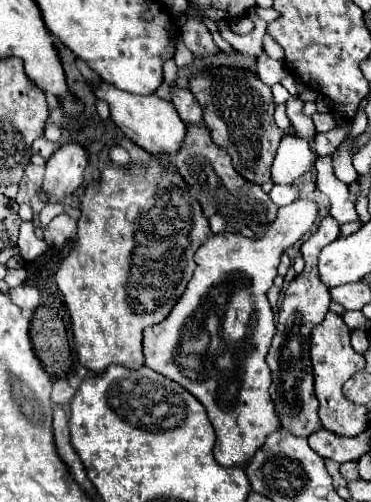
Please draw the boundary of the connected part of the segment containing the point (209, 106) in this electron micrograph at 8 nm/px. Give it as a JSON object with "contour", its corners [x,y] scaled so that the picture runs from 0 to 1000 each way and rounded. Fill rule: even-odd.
{"contour":[[[582,135],[577,143],[566,139],[566,143],[544,143],[544,147],[523,151],[512,159],[512,179],[550,219],[550,239],[555,239],[571,279],[582,279],[582,287],[593,287],[593,295],[604,295],[620,307],[625,331],[636,335],[636,343],[647,343],[647,351],[658,351],[679,367],[722,363],[728,359],[728,331],[733,331],[733,319],[744,311],[744,299],[749,299],[749,287],[760,275],[760,263],[744,251],[739,231],[733,231],[739,227],[739,199],[733,199],[728,175],[717,167],[706,167],[690,147],[658,143],[658,139]]]}

